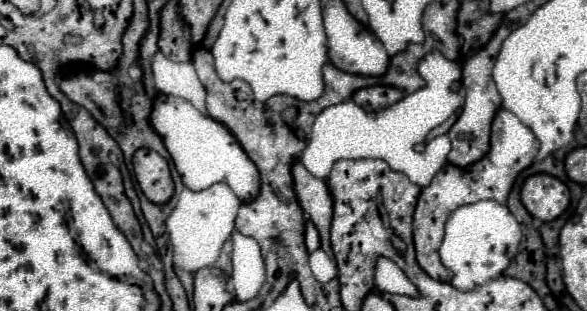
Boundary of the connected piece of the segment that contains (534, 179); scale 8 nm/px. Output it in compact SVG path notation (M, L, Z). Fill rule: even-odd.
M546 173L528 177L522 185L520 197L524 207L540 221L554 221L570 205L568 187Z

